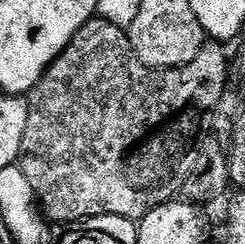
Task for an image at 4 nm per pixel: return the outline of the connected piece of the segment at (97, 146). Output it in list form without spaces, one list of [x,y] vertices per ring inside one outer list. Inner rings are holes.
[[[94,16],[87,24],[83,24],[83,28],[79,28],[79,32],[75,32],[71,44],[67,44],[65,51],[50,64],[41,81],[37,83],[36,88],[27,98],[29,103],[27,132],[23,132],[19,165],[23,176],[27,176],[27,184],[31,184],[33,195],[37,198],[46,219],[50,223],[72,224],[106,214],[107,216],[123,216],[140,220],[156,206],[170,201],[174,197],[172,182],[173,177],[177,174],[176,166],[184,160],[188,150],[190,153],[191,143],[198,137],[203,117],[202,112],[215,109],[220,104],[221,97],[227,93],[228,86],[225,85],[229,82],[229,58],[225,55],[225,50],[226,47],[222,43],[209,40],[199,52],[199,56],[195,56],[195,60],[191,60],[191,64],[180,66],[174,70],[152,70],[151,67],[143,65],[135,56],[129,43],[128,33],[122,27],[111,24],[100,16]]]

